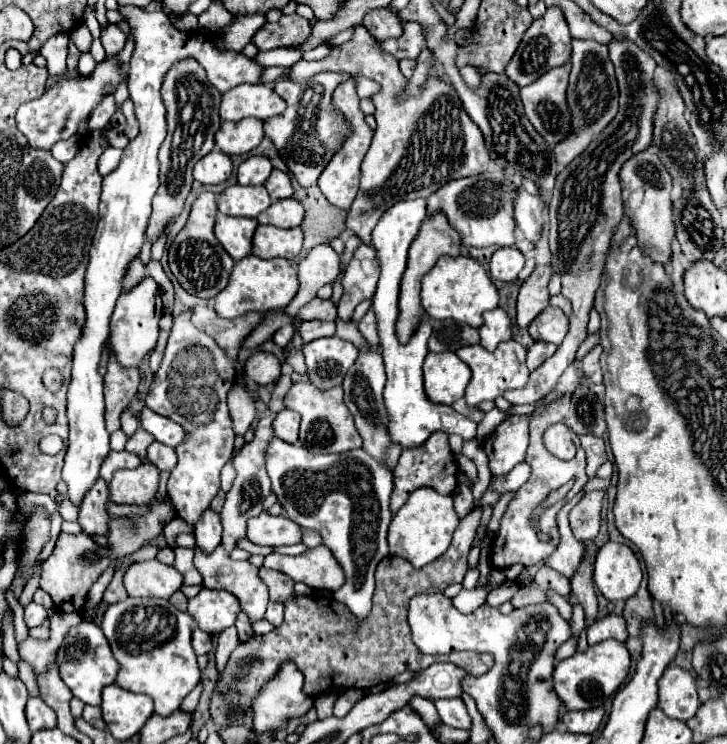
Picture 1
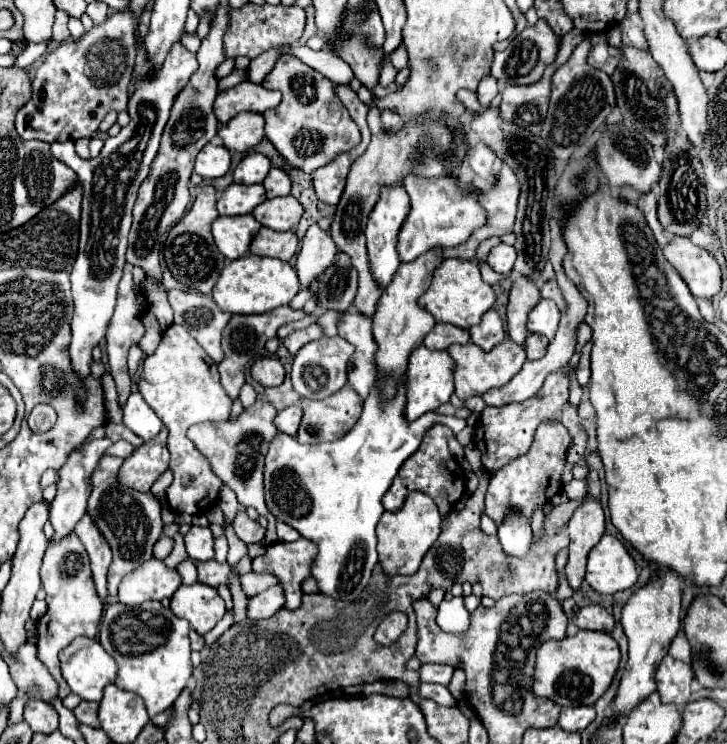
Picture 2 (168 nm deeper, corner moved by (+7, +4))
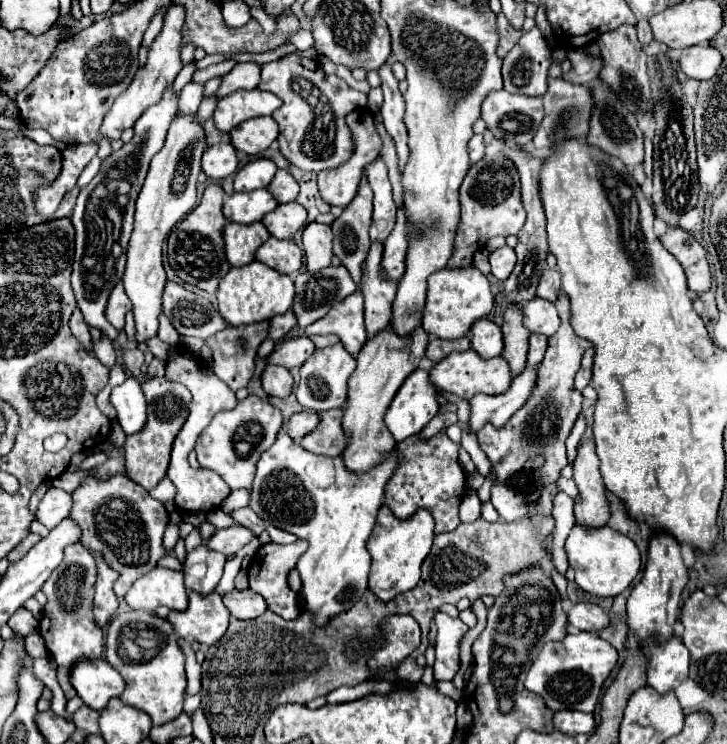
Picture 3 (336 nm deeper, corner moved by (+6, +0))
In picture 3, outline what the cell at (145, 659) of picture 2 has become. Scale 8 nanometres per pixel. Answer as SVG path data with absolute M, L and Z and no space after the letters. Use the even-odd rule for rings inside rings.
M132 610L118 614L108 626L106 638L106 660L126 682L126 690L120 700L146 712L154 726L176 720L182 714L186 674L184 674L184 654L176 646L176 634L168 620L158 618L144 610Z

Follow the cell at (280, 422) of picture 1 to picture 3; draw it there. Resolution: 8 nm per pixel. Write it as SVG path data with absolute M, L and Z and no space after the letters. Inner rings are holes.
M304 410L304 412L298 412L290 418L288 422L288 428L290 428L290 436L296 440L296 438L304 438L306 434L310 434L320 422L320 416L316 412L310 412L310 410Z

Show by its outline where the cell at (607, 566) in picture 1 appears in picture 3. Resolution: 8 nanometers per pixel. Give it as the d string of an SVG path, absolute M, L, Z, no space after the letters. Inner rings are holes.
M574 524L566 538L566 556L568 564L576 572L576 584L594 596L618 596L634 582L640 570L640 552L636 544L626 534L612 530L610 526L586 528Z

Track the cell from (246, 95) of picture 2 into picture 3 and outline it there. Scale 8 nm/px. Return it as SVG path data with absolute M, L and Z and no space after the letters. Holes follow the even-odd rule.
M258 88L236 90L234 94L228 94L226 98L218 100L212 118L220 132L230 132L244 120L272 114L280 104L282 100L272 92L264 92Z

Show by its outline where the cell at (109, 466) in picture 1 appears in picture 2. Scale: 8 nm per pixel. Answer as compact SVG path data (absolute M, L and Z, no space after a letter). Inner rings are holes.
M103 456L99 462L99 468L95 470L91 482L93 490L89 496L89 506L87 512L95 520L97 528L101 534L109 540L111 550L113 550L113 562L109 566L107 574L107 590L109 598L117 598L117 586L121 578L129 572L141 566L145 560L153 558L153 544L159 540L163 532L163 522L161 522L161 504L155 496L151 494L141 494L135 490L129 490L117 482L117 472L123 464L123 458L117 456Z

